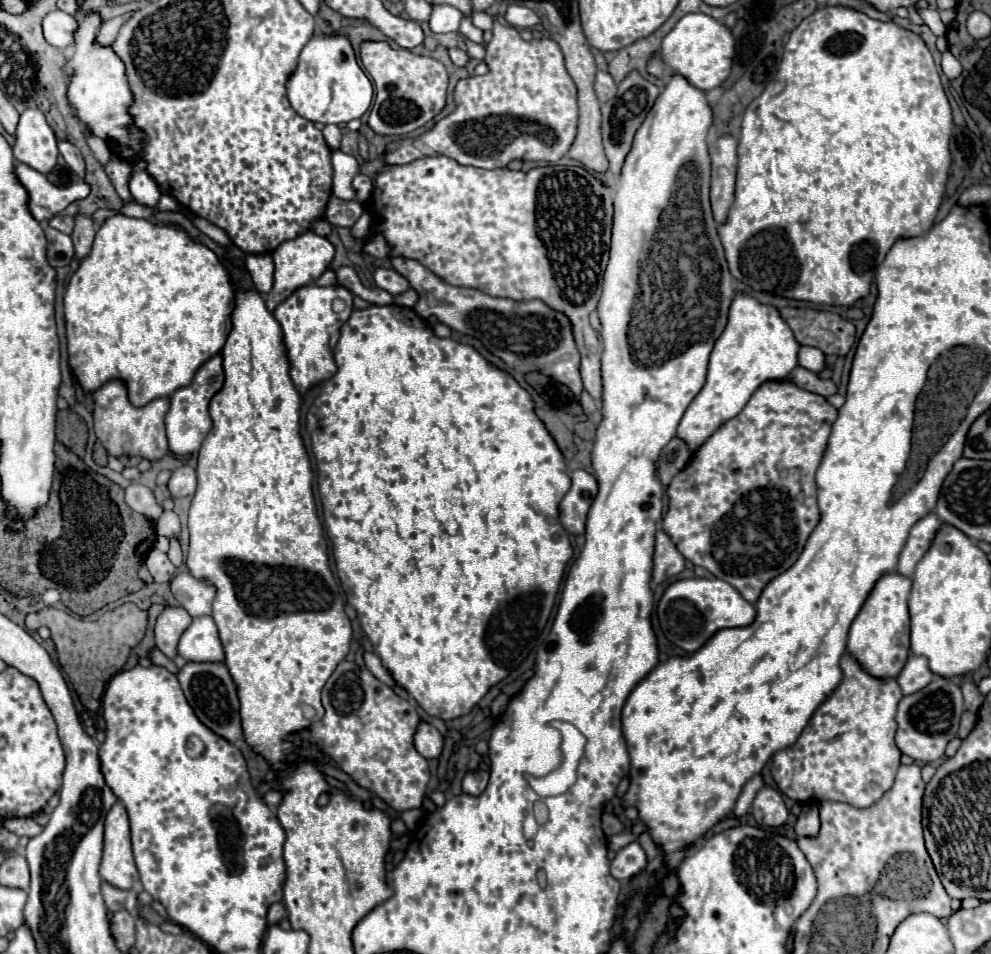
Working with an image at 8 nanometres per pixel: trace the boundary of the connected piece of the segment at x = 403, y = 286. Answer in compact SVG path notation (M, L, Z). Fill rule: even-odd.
M376 269L374 281L380 289L388 291L390 295L400 295L400 293L410 289L410 283L400 273L396 273L394 269Z

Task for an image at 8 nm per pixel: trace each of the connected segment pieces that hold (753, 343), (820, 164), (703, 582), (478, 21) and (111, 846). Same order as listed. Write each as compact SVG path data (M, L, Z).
M736 293L728 311L726 329L710 353L706 383L688 405L678 425L678 437L684 437L684 441L692 445L692 451L696 451L724 421L740 413L748 397L752 397L764 381L786 379L790 371L798 367L798 349L800 345L794 333L774 305L764 305L746 293Z
M844 5L816 9L790 33L776 77L766 85L762 95L748 105L742 119L742 133L738 141L736 199L730 209L728 221L718 227L730 273L738 281L746 279L744 283L756 291L768 291L816 305L852 305L858 299L866 297L870 293L874 271L884 261L888 249L900 237L924 235L932 227L944 196L952 163L949 149L952 127L954 123L948 97L942 89L932 53L918 33L912 33L896 25L894 21L870 19L866 13Z
M690 577L670 583L656 611L664 635L674 645L678 645L688 653L698 651L716 631L724 627L750 625L756 617L754 605L744 601L744 597L732 585L728 585L722 579L700 579L700 577Z
M474 12L472 16L473 24L483 31L492 30L493 19L485 12Z
M120 801L112 805L104 827L104 857L100 875L118 889L132 889L138 885L138 871L130 847L128 815Z

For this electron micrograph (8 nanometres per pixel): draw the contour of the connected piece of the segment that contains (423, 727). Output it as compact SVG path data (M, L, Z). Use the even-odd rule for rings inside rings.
M420 723L418 733L414 737L414 745L422 757L434 759L434 757L440 757L444 741L442 741L442 735L438 733L436 727L432 727L428 723Z

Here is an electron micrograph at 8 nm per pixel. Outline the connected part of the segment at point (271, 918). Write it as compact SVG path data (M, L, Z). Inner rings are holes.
M272 903L270 909L268 909L268 923L270 925L276 925L282 917L286 917L286 909L282 903Z

